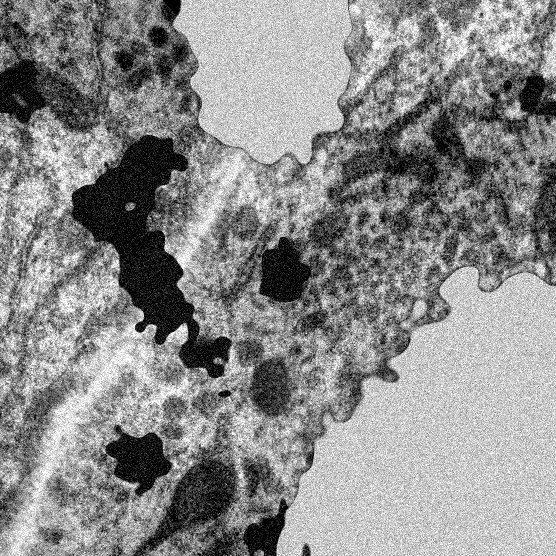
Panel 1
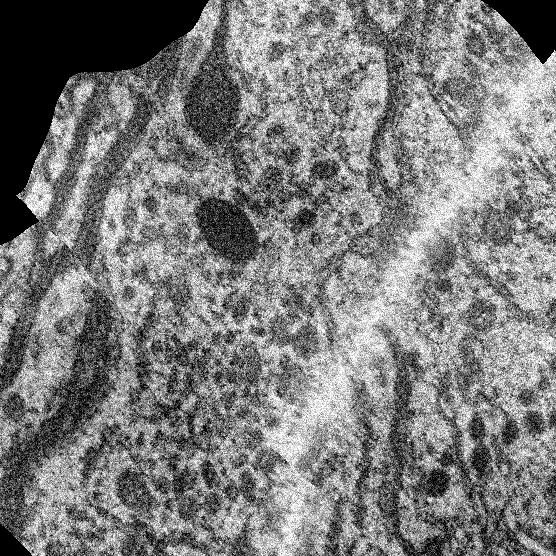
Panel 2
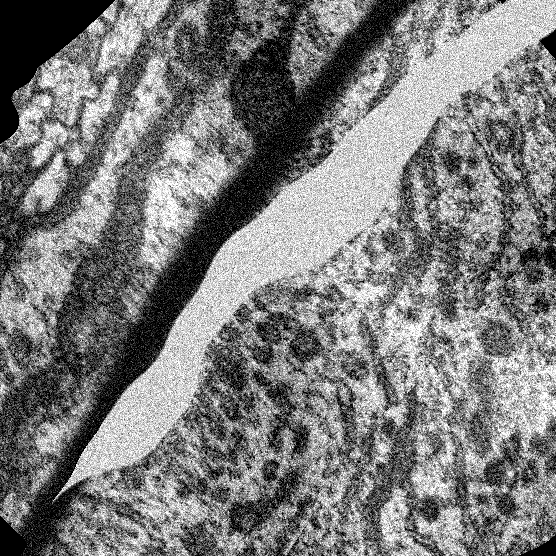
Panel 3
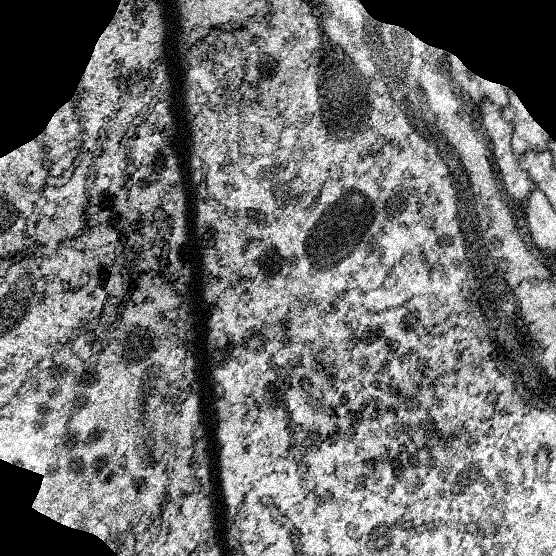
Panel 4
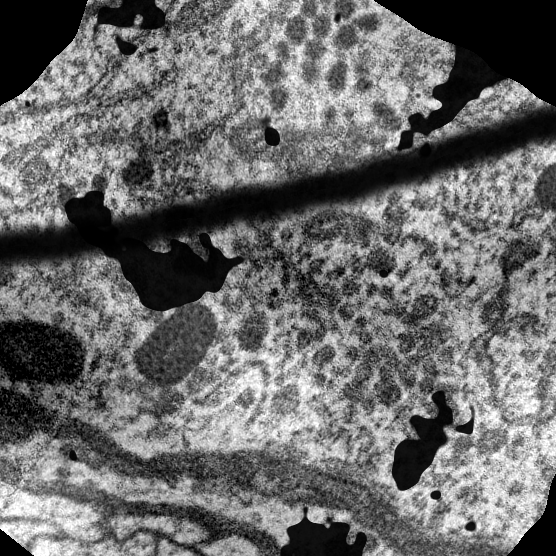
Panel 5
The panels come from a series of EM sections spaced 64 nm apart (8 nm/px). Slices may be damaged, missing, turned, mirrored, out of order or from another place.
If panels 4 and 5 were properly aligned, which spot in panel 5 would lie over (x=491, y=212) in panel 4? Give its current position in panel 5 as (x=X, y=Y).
(x=193, y=495)

